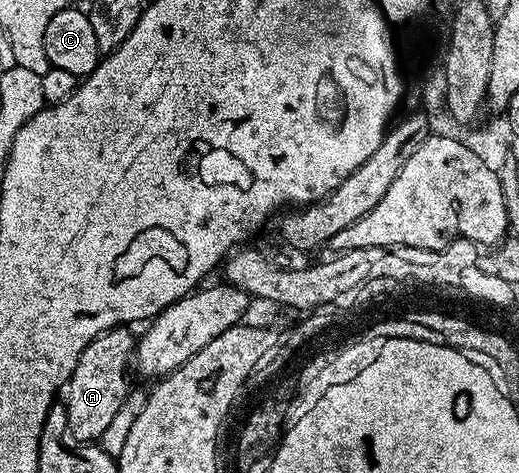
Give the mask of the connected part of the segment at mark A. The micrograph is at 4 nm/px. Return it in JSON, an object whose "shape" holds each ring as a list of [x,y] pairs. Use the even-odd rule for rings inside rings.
{"shape":[[[128,327],[108,329],[105,333],[99,333],[86,347],[86,351],[82,351],[78,367],[74,367],[62,393],[66,423],[70,425],[70,435],[74,435],[74,439],[99,442],[102,431],[106,431],[106,426],[124,406],[130,392],[128,367],[130,371],[130,358],[137,345],[137,338],[134,335],[132,337],[132,331]]]}

